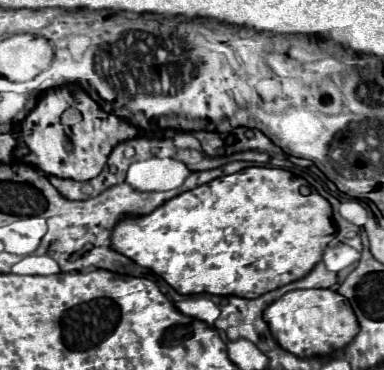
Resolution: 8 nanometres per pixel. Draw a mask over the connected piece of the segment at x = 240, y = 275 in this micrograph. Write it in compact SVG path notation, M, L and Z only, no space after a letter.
M252 166L252 168L244 168L242 172L230 174L230 176L222 176L212 180L210 184L202 184L194 190L182 192L180 196L170 198L168 202L164 202L162 206L158 206L154 212L146 214L146 216L126 216L122 218L114 230L112 230L112 250L124 254L126 258L134 260L138 266L152 270L154 274L162 276L178 294L216 294L216 296L240 296L240 298L258 298L270 290L276 290L280 286L286 286L294 280L304 278L320 260L322 254L328 246L328 242L334 238L336 228L332 224L332 206L328 204L326 198L322 198L304 178L296 178L290 172L282 170L282 168L266 168L266 166Z

